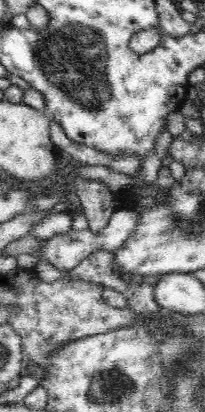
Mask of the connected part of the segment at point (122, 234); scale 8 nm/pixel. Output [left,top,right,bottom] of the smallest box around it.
[17,209,140,272]

